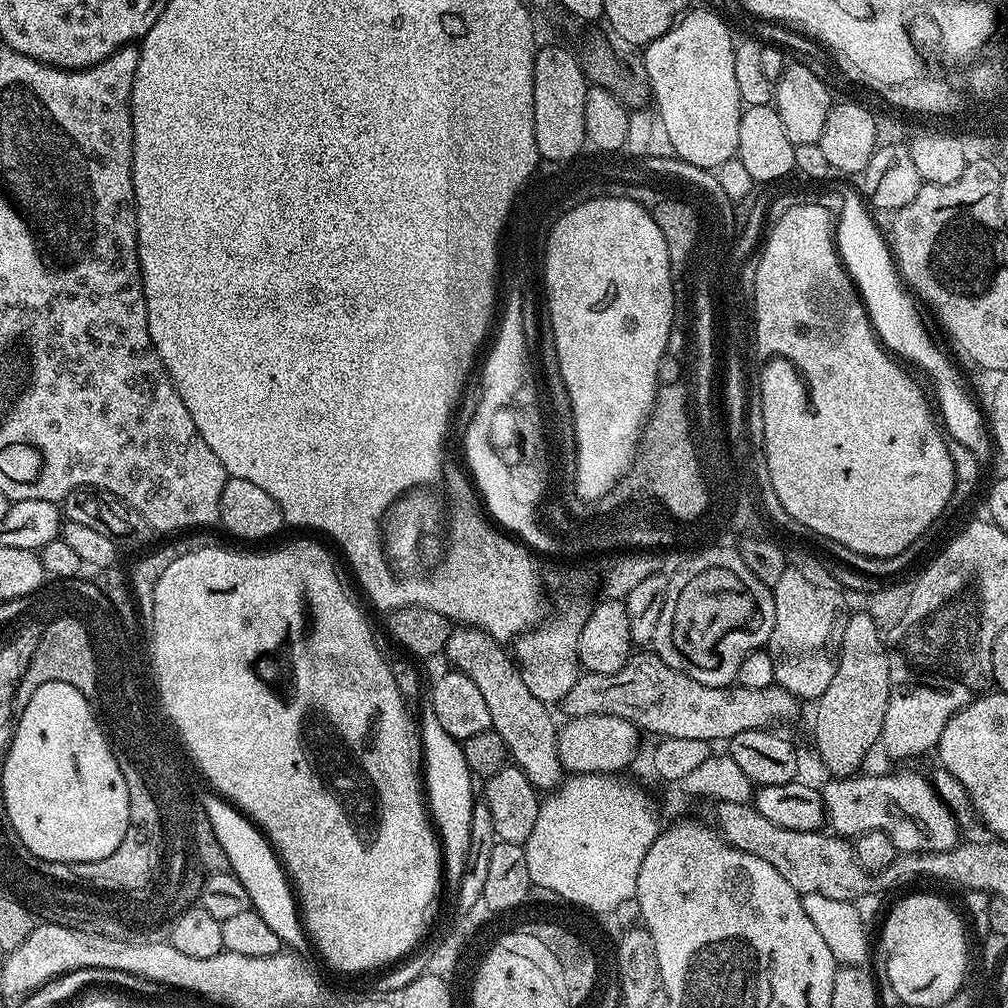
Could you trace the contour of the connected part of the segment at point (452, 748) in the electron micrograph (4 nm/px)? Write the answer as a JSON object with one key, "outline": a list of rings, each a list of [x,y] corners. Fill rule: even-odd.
{"outline":[[[430,706],[424,708],[420,720],[418,716],[418,736],[422,741],[422,768],[426,773],[426,800],[430,805],[430,815],[438,829],[439,839],[442,841],[442,872],[446,877],[446,884],[449,884],[452,890],[456,890],[460,887],[464,863],[468,857],[471,812],[474,803],[474,796],[472,796],[474,776],[468,771],[461,745],[450,734],[446,734],[446,730],[442,730],[442,726]]]}

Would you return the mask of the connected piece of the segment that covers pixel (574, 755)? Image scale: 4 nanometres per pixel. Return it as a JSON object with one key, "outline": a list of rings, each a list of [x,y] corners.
{"outline":[[[610,714],[597,716],[574,716],[563,721],[556,733],[558,758],[565,773],[620,774],[623,768],[632,764],[636,751],[640,748],[642,733],[636,725],[626,722],[626,718],[614,718]]]}

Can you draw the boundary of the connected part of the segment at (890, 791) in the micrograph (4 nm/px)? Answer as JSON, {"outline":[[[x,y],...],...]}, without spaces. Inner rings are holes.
{"outline":[[[894,772],[890,776],[864,776],[857,774],[851,778],[832,778],[822,788],[826,824],[835,835],[841,838],[855,838],[863,832],[882,830],[894,842],[897,853],[941,852],[956,847],[961,839],[956,829],[957,817],[953,816],[948,805],[941,800],[935,787],[912,772]]]}

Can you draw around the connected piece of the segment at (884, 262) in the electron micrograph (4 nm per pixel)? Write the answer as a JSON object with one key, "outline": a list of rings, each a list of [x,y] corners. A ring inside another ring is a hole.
{"outline":[[[850,186],[846,187],[842,194],[844,196],[842,210],[840,216],[838,212],[834,232],[837,252],[860,291],[868,319],[877,337],[893,355],[902,356],[900,358],[903,361],[916,364],[930,376],[940,406],[939,415],[947,435],[969,448],[980,462],[986,462],[994,452],[992,436],[985,417],[983,420],[977,404],[966,388],[961,372],[932,340],[916,306],[917,301],[902,283],[885,235],[883,238],[875,222],[870,218],[871,211],[867,208],[863,197],[858,192],[856,194]]]}

